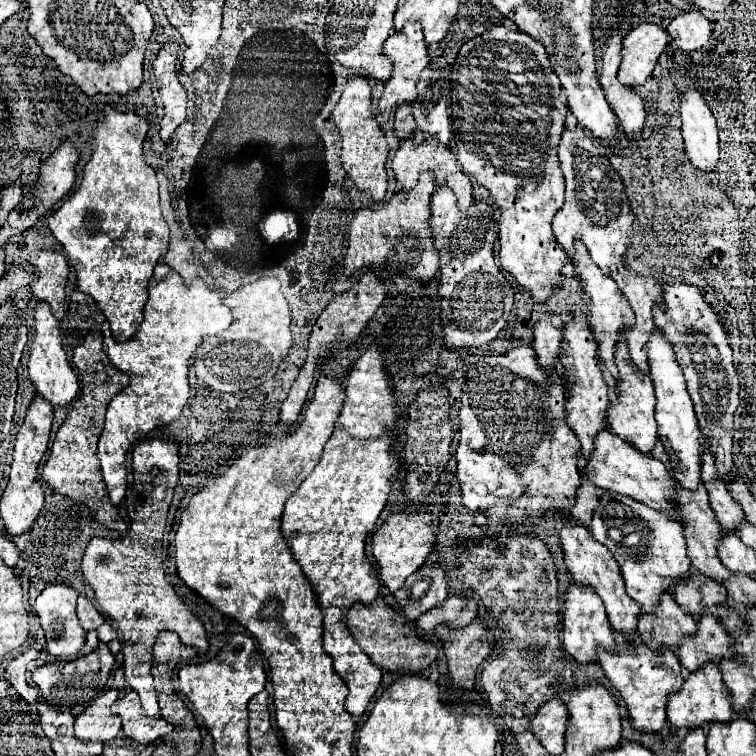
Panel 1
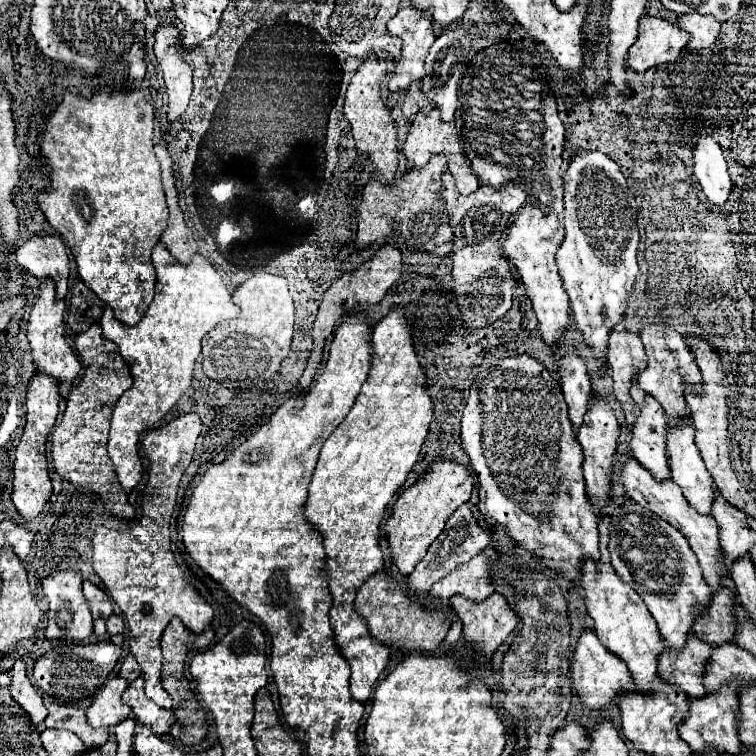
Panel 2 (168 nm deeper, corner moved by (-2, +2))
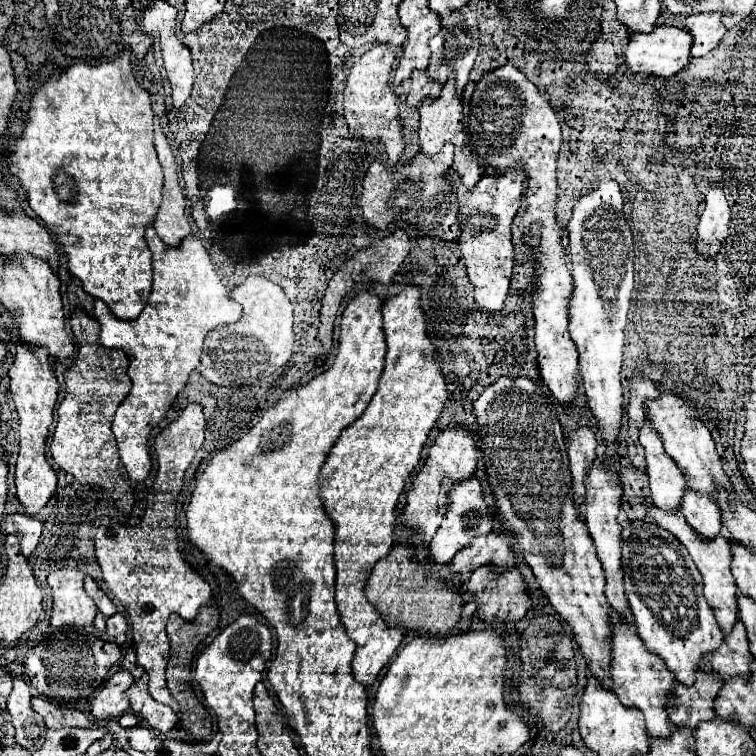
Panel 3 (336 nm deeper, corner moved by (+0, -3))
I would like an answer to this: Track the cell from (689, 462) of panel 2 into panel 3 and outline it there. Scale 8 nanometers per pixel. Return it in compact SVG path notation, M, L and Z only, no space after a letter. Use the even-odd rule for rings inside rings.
M693 490L685 492L683 498L683 508L681 512L685 514L687 524L703 538L703 540L713 540L721 534L721 510L719 506L709 498L701 496Z

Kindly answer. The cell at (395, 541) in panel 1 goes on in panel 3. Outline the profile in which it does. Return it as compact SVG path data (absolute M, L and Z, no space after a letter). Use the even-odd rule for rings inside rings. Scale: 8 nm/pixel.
M449 426L445 428L429 448L427 460L417 472L417 478L413 482L413 488L407 494L407 506L403 512L405 522L409 524L409 530L417 532L423 540L431 540L437 528L441 526L441 518L445 516L447 506L439 506L439 492L441 482L447 478L451 482L457 482L461 478L469 478L475 472L477 466L477 446L473 440L473 432L465 426Z

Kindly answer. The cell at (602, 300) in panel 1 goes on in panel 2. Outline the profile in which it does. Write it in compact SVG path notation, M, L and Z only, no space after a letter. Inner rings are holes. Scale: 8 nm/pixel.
M611 331L609 335L609 349L607 349L607 365L609 373L613 377L613 391L617 401L623 407L623 413L627 417L627 425L631 427L635 417L639 417L641 409L629 395L631 381L635 381L635 373L643 365L647 365L645 347L641 343L641 337L637 331Z

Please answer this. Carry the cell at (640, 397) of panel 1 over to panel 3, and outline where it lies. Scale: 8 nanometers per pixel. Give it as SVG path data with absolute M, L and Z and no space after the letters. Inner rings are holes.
M649 420L641 428L639 442L645 448L647 476L651 482L651 502L665 512L681 510L681 500L687 488L685 476L677 462L669 458L669 454L665 454L661 438L657 438Z

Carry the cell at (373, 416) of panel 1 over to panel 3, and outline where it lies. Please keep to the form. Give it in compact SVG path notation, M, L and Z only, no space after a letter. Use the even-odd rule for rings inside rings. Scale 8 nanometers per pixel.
M405 286L383 306L387 356L379 390L365 414L341 432L321 470L321 496L329 518L335 522L337 564L337 608L341 624L357 644L353 676L371 686L381 668L403 642L405 628L389 626L365 596L365 584L375 562L385 558L393 546L395 510L411 472L419 464L423 444L447 400L447 378L443 376L437 346L427 336L426 320L417 286Z

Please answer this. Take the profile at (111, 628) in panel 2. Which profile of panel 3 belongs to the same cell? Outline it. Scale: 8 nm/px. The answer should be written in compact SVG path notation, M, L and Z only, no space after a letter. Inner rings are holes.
M117 612L111 618L107 618L107 634L109 636L117 636L117 634L125 634L127 632L127 618L125 614Z

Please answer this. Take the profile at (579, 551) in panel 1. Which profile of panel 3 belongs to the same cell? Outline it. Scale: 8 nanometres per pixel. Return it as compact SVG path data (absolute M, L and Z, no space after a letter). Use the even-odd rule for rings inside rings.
M613 614L613 664L611 664L611 676L613 676L613 692L627 708L639 708L647 722L647 734L653 738L667 738L671 734L671 724L665 714L667 696L675 690L675 678L665 670L665 662L657 658L655 654L649 654L645 650L645 644L641 638L637 638L635 626L631 622L621 620L617 614Z

